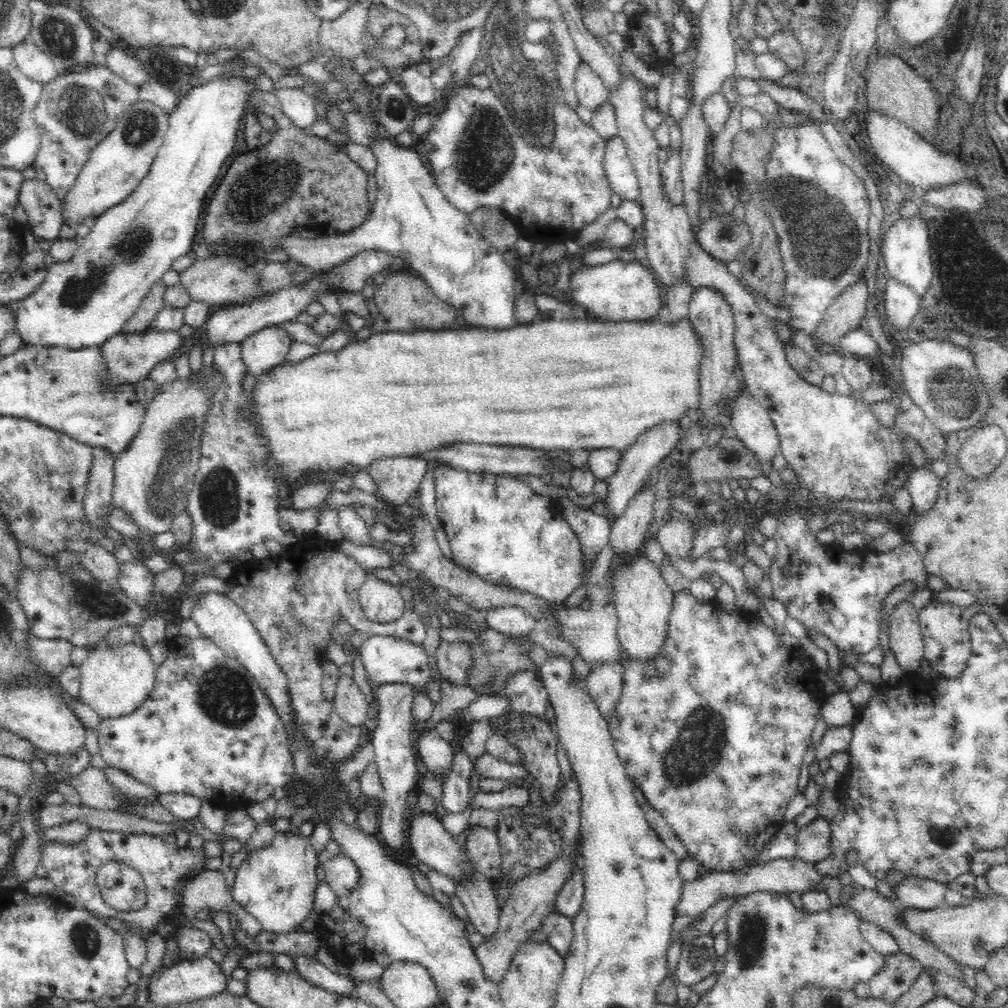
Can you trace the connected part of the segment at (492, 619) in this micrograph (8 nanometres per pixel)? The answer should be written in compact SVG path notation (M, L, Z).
M508 607L495 608L487 612L487 625L489 628L503 634L526 634L530 628L536 626L532 617L526 615L522 608Z

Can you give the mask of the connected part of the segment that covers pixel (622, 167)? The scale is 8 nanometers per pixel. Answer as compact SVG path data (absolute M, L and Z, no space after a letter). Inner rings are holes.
M618 135L607 140L603 167L613 194L618 195L622 201L640 203L642 192L639 178L624 141Z

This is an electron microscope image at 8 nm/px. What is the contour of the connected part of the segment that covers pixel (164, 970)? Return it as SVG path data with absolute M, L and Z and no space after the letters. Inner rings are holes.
M202 954L196 960L181 959L169 967L161 967L154 971L146 986L150 991L150 1003L180 1003L184 1000L198 999L210 994L224 992L232 975L222 972L220 960L214 960Z

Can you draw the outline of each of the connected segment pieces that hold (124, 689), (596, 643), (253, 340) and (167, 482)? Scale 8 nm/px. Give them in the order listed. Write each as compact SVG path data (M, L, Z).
M101 642L88 651L79 667L82 702L103 716L124 715L140 704L140 700L144 700L152 690L156 670L146 646Z
M612 601L603 610L596 613L590 611L586 605L576 609L568 609L559 614L561 624L565 626L565 639L572 641L578 648L580 655L592 665L600 660L616 658L618 654L617 638L617 610Z
M278 326L263 328L241 342L241 355L246 372L257 379L284 364L292 338Z
M190 379L175 381L161 387L154 402L145 408L145 416L131 448L118 455L115 466L113 498L142 536L155 536L168 531L170 522L184 511L188 491L192 488L199 458L201 423L205 416L205 394L196 390Z

